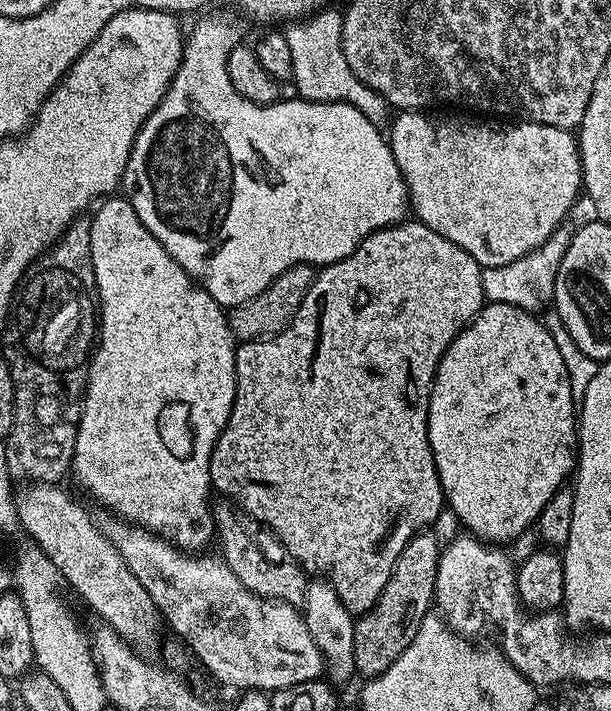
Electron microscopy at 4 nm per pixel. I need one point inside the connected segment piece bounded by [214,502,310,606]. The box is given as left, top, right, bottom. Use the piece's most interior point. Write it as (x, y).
(285, 583)

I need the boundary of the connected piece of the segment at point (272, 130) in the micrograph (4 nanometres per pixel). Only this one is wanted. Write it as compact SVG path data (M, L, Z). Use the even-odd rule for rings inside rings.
M231 11L216 12L213 16L200 20L193 26L192 33L187 33L180 68L174 78L168 81L168 89L160 105L150 114L150 118L146 118L142 130L138 130L122 181L123 195L130 206L134 206L134 214L142 218L142 226L146 226L146 230L150 230L150 234L154 234L154 238L162 242L166 254L170 254L170 258L174 258L174 262L178 262L178 266L182 266L188 276L228 310L258 298L258 294L262 294L266 286L276 281L278 274L290 270L290 266L323 266L346 258L370 234L374 234L379 228L401 223L407 217L404 215L409 215L410 212L408 187L402 170L398 170L398 162L394 162L389 137L376 128L374 122L370 122L370 118L362 114L362 110L349 104L323 104L299 98L281 98L275 104L255 104L250 102L250 98L242 98L242 94L234 90L234 82L230 82L228 73L228 55L230 50L234 50L245 39L244 35L250 24L247 19L242 18L239 11Z

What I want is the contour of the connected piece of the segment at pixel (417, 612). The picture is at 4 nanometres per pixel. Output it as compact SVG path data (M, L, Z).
M425 530L412 536L402 554L398 554L394 570L390 570L390 578L386 586L382 586L382 594L378 594L378 602L374 602L369 612L356 620L354 662L360 676L371 678L390 670L390 666L398 662L398 654L414 642L414 634L418 634L422 618L429 615L434 604L441 551L442 545L436 539L435 531Z

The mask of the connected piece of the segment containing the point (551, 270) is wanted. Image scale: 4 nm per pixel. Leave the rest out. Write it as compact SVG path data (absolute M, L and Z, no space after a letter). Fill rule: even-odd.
M561 226L557 228L554 235L546 238L546 242L542 242L542 246L530 250L530 254L526 254L514 262L506 262L506 266L483 269L482 290L485 301L489 304L518 306L523 312L533 314L547 309L554 300L558 266L562 266L562 254L566 254L566 246L572 240L572 233L571 227Z

